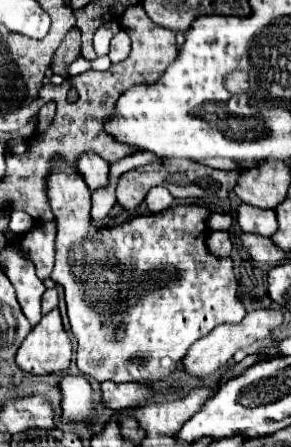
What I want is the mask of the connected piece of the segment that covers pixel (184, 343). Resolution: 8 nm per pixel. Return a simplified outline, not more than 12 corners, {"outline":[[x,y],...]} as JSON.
{"outline":[[51,174],[77,368],[157,382],[247,314],[209,208],[89,222]]}

